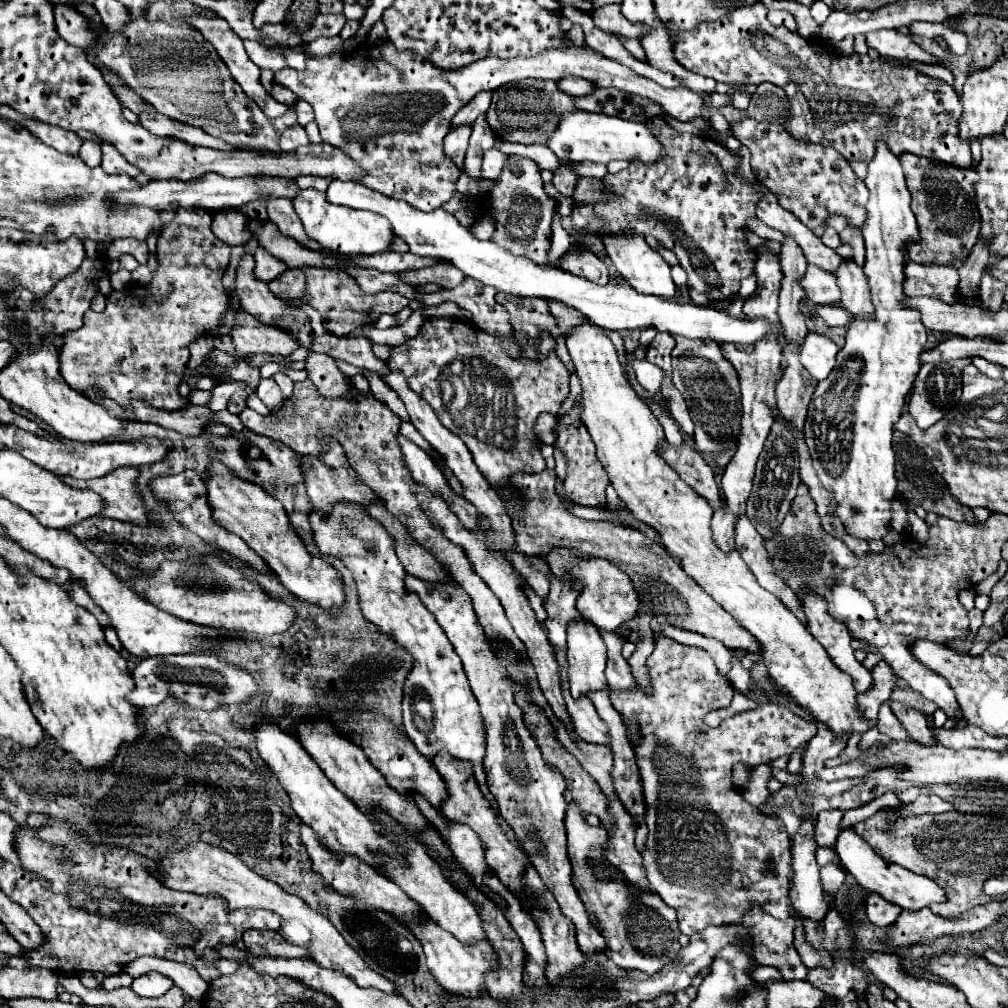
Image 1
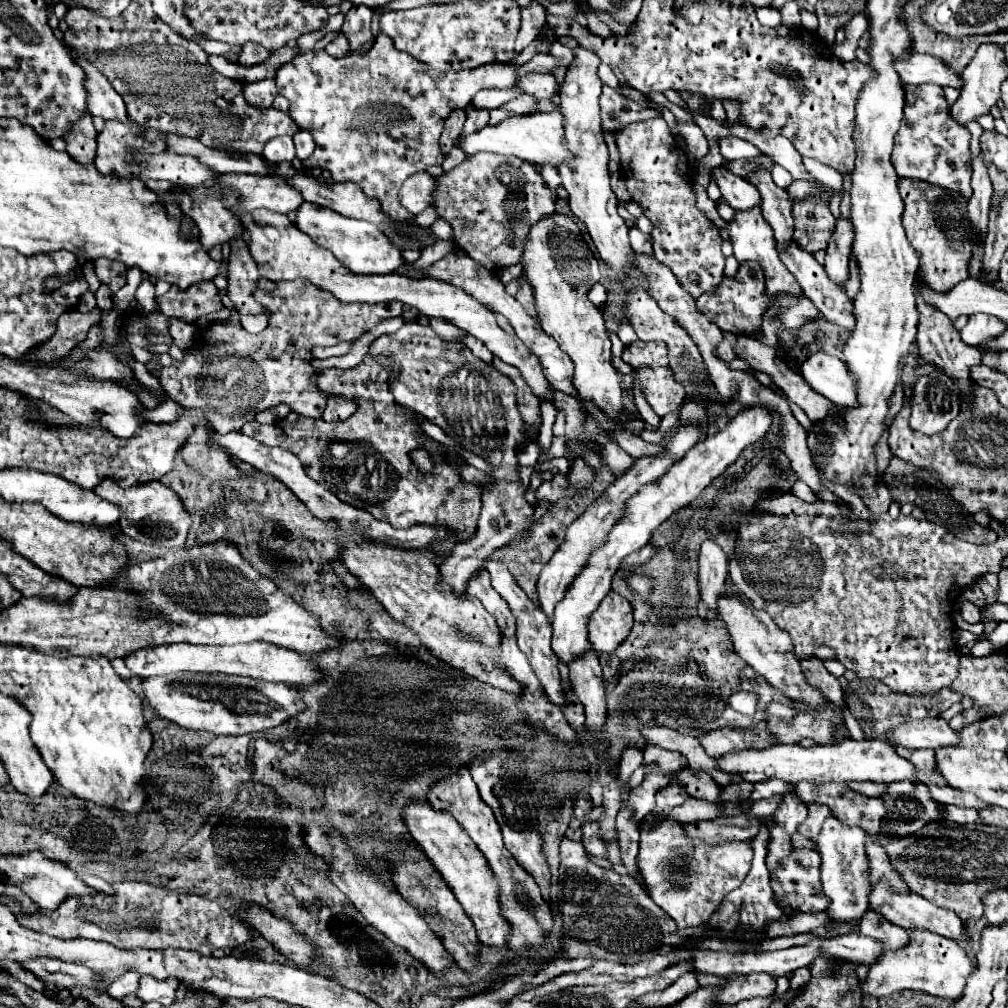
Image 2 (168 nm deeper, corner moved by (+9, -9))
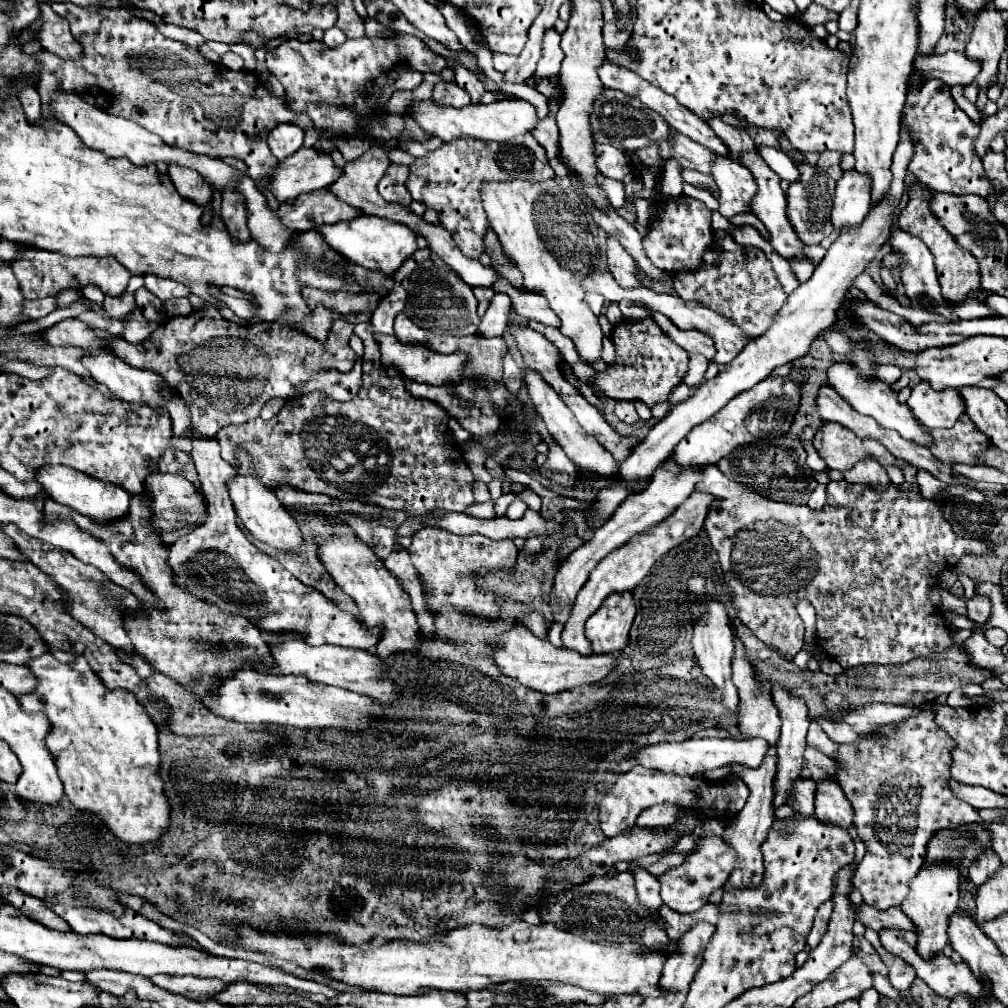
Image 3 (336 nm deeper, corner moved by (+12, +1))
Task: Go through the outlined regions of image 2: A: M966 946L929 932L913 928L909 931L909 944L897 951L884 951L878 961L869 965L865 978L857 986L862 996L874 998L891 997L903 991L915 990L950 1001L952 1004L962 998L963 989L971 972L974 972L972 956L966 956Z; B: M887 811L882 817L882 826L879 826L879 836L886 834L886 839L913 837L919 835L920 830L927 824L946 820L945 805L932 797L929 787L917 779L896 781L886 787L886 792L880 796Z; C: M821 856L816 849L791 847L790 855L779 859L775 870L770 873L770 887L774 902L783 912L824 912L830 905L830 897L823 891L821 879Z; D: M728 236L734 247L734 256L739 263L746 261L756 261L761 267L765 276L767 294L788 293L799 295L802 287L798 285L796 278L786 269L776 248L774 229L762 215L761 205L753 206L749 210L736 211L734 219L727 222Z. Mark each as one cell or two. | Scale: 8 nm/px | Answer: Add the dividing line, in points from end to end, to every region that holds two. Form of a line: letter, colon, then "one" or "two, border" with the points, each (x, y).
A: one
B: one
C: one
D: one

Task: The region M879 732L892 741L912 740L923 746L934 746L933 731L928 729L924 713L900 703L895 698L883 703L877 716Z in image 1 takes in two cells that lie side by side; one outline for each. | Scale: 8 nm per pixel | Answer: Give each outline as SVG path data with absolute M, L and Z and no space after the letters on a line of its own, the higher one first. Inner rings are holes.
M895 698L888 701L889 707L899 719L900 724L906 729L912 742L923 746L934 746L933 731L928 729L924 713L916 711L913 707L900 703Z
M888 702L883 703L882 708L879 708L877 727L880 733L886 735L886 737L889 737L892 741L910 740L910 736L907 734L906 729L900 724L899 719L895 717Z

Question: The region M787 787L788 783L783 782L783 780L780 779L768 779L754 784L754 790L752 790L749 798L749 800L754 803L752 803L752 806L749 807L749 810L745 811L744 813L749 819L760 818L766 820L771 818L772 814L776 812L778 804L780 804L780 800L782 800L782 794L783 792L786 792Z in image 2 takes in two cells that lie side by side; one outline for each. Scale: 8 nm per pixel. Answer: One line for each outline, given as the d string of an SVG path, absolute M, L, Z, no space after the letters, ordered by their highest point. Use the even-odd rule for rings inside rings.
M768 779L758 782L754 784L754 790L752 790L749 800L755 803L762 800L762 798L771 798L776 794L783 794L783 792L786 792L787 787L788 783L780 779Z
M776 794L776 796L771 798L762 798L762 800L752 803L752 806L749 807L749 810L745 811L744 813L749 819L769 819L772 817L772 814L776 812L776 808L778 808L780 800L782 800L782 794Z

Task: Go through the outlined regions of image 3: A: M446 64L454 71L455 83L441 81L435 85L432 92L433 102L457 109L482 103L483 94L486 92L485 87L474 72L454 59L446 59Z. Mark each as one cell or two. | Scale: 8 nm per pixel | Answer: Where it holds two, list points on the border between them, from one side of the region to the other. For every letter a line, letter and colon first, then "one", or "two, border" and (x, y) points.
A: two, border (455, 83), (467, 93), (470, 104)

